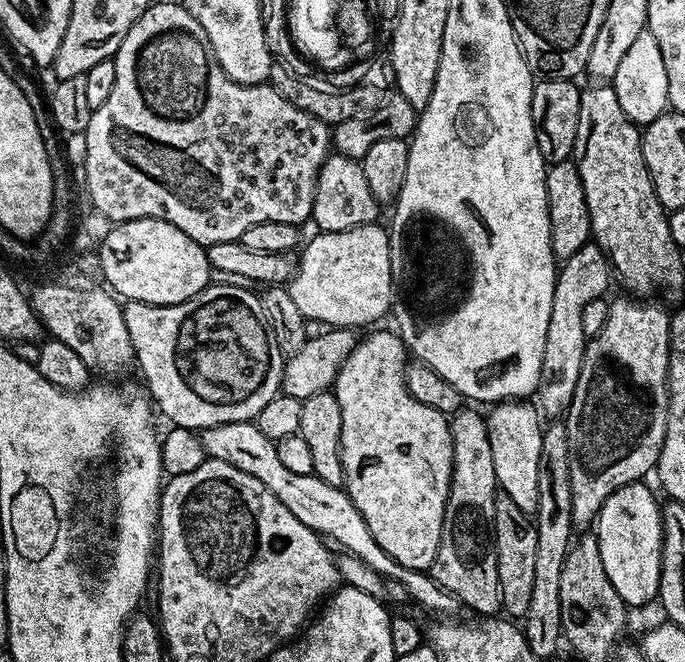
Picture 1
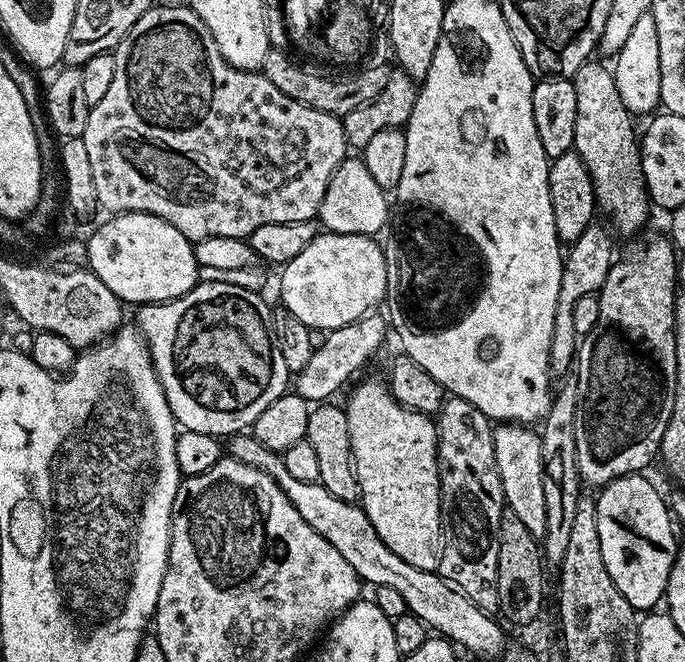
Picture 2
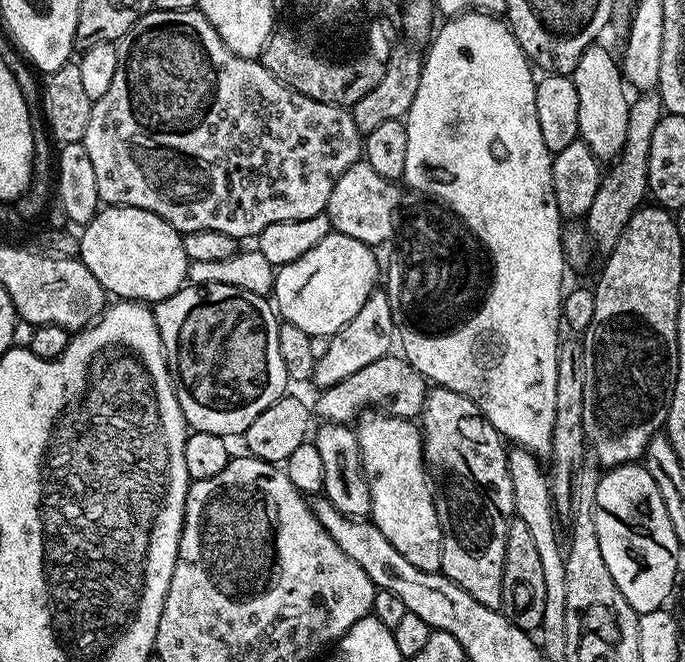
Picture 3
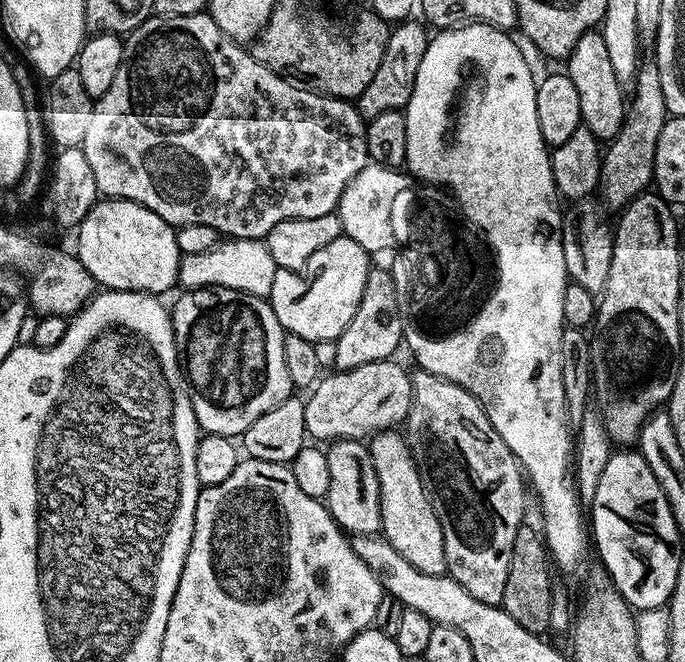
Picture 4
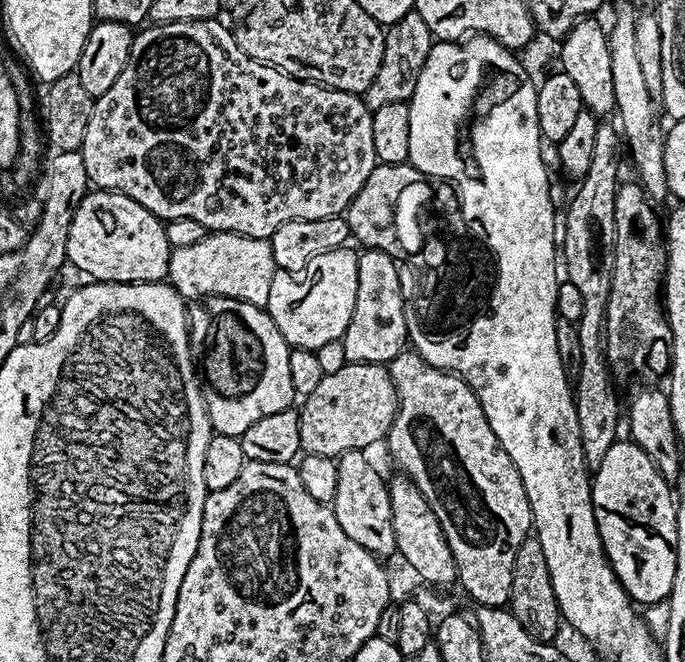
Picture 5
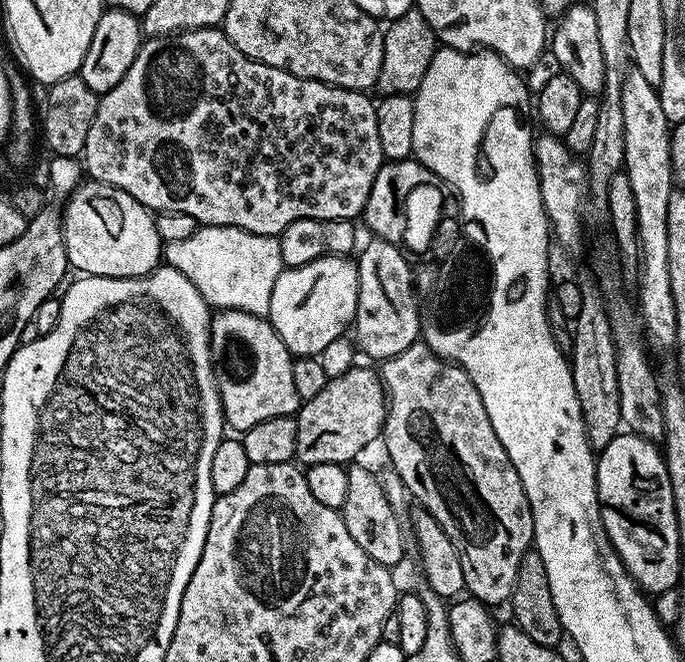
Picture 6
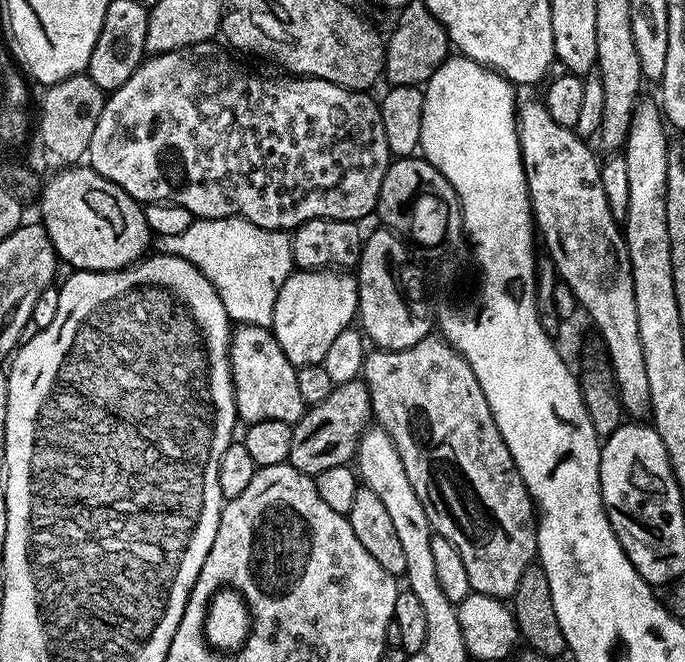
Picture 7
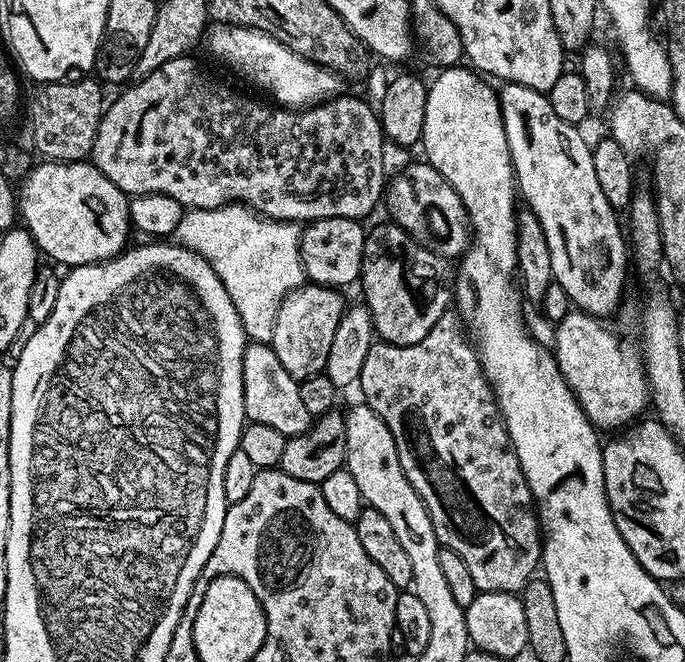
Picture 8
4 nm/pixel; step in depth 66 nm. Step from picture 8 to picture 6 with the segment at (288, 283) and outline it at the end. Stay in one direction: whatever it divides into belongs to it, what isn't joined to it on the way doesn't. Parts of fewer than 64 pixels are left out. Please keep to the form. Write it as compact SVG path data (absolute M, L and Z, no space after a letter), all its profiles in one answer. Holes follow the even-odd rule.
M217 224L197 227L190 238L167 241L162 256L171 267L194 282L213 309L233 308L263 317L267 317L270 310L274 281L286 267L277 237L250 234L241 228Z

